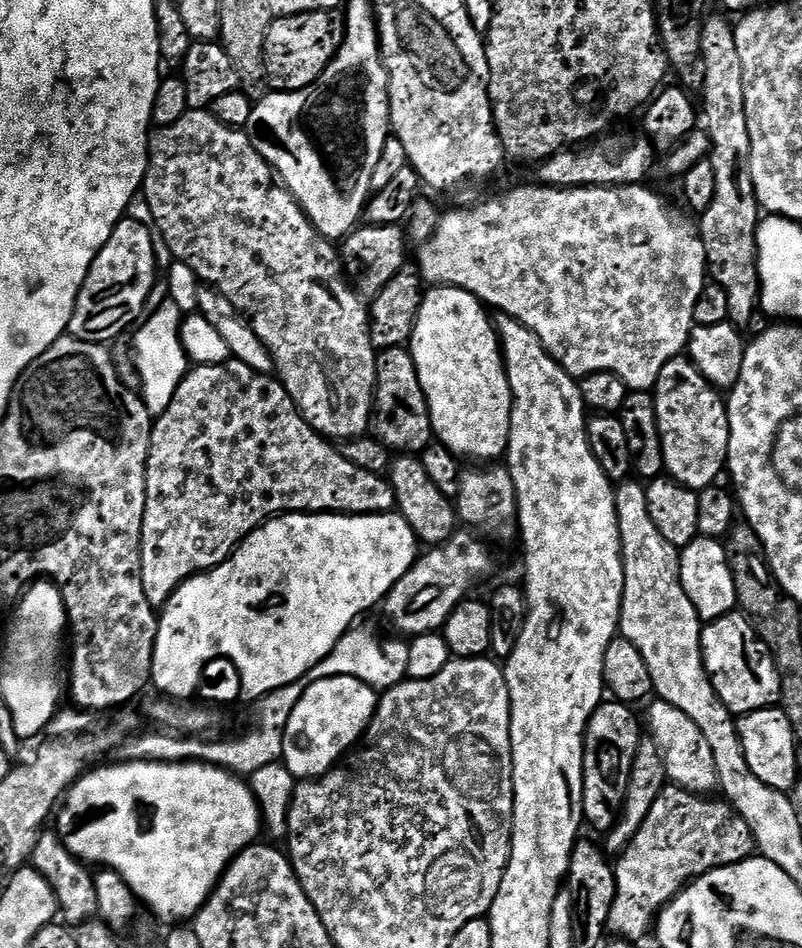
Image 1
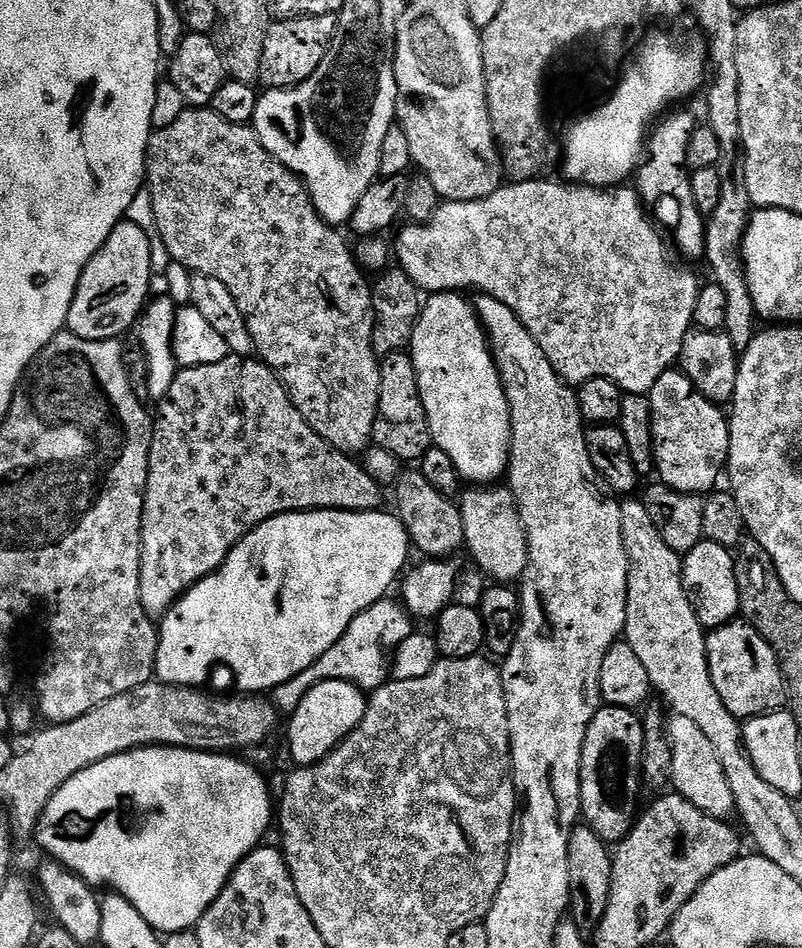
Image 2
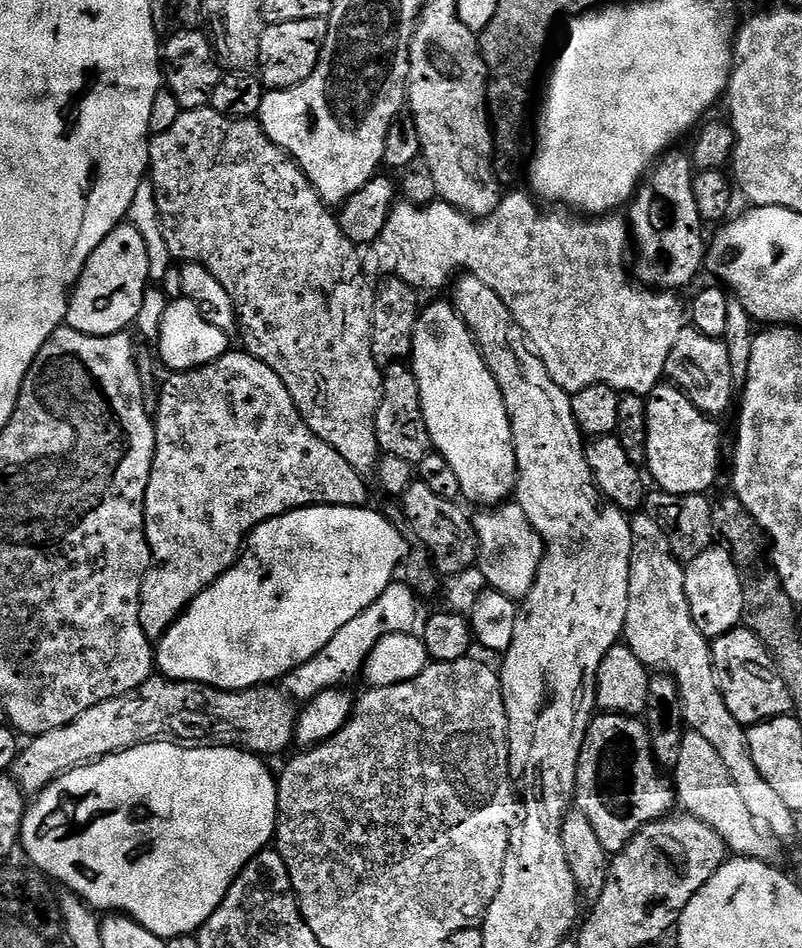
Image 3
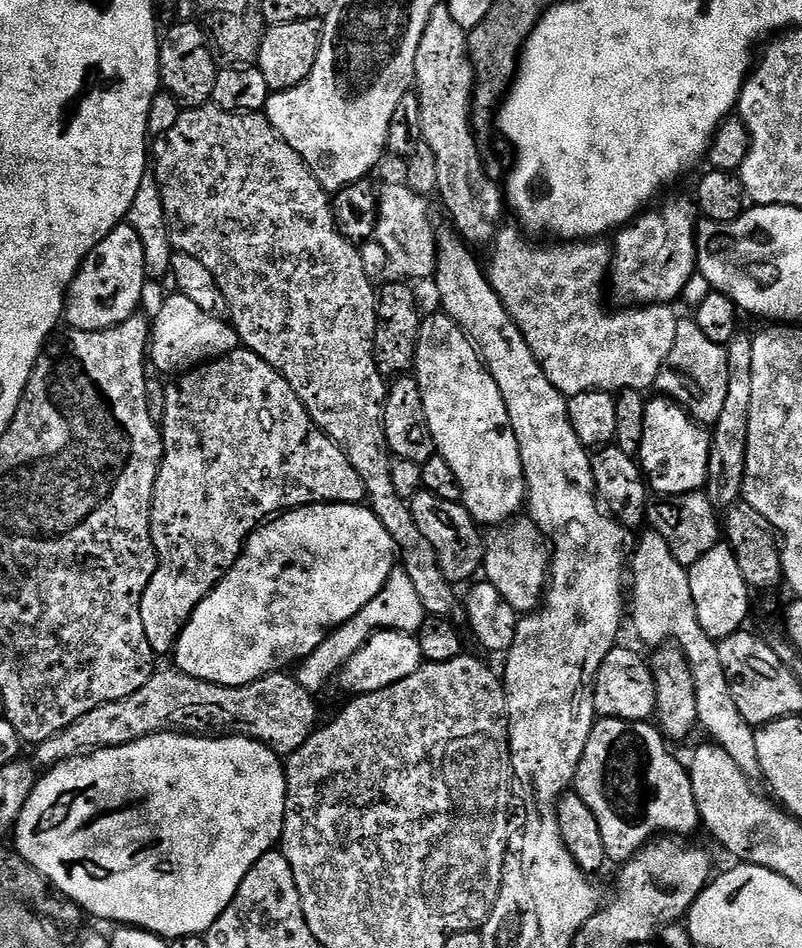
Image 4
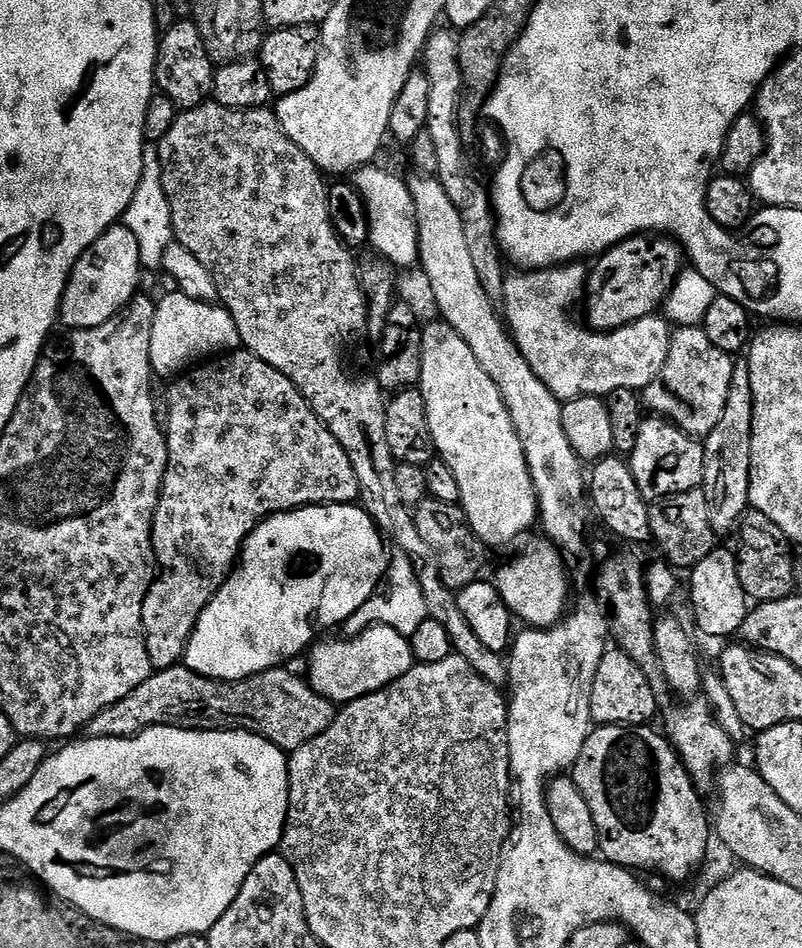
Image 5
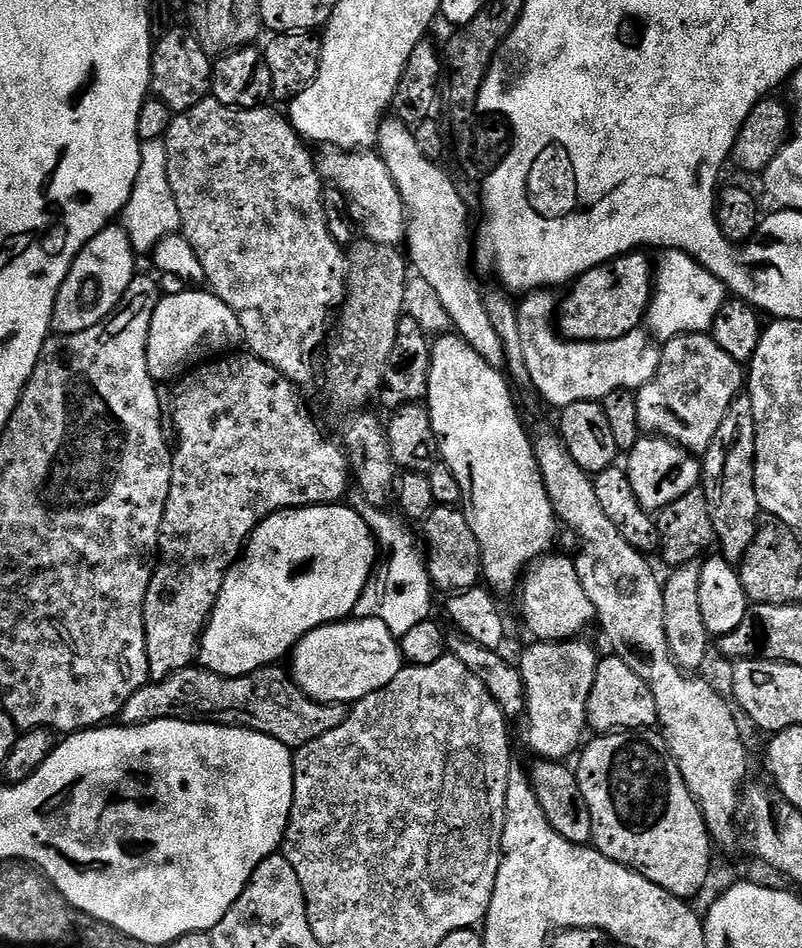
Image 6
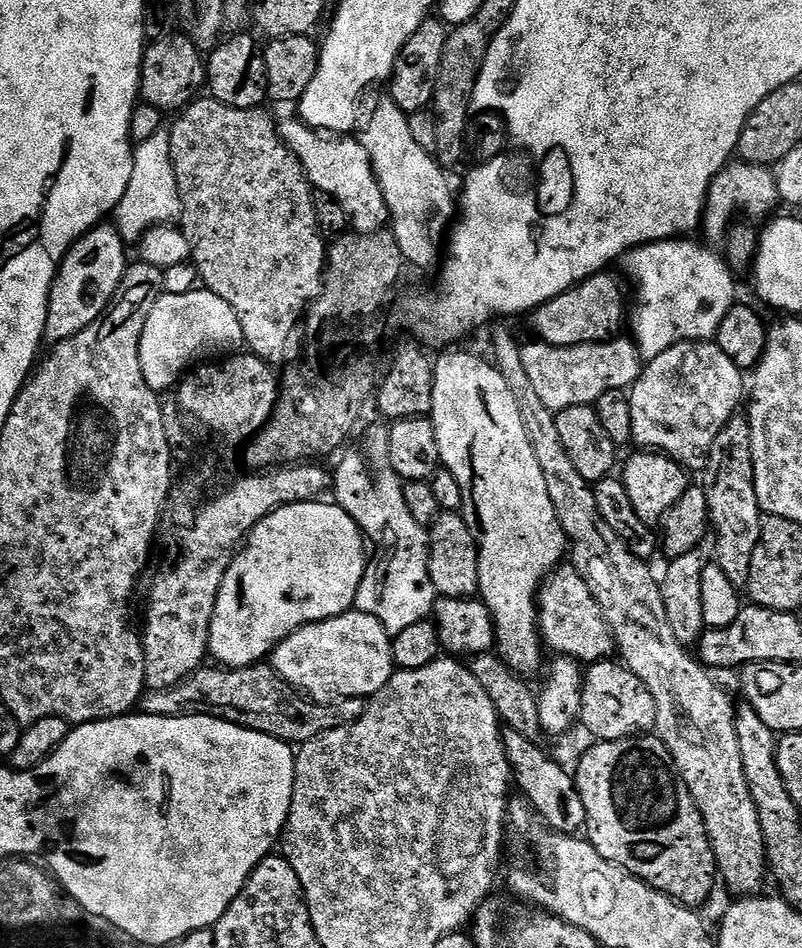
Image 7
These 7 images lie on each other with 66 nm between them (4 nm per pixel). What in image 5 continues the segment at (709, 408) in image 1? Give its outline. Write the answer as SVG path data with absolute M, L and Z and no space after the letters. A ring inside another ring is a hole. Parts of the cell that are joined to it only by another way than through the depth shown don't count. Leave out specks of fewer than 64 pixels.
M663 418L644 419L642 430L638 430L638 442L634 442L634 450L630 453L630 463L634 482L638 482L638 490L642 490L642 498L649 502L674 494L682 494L686 490L694 490L701 487L704 482L703 443L697 437L686 434L681 428Z

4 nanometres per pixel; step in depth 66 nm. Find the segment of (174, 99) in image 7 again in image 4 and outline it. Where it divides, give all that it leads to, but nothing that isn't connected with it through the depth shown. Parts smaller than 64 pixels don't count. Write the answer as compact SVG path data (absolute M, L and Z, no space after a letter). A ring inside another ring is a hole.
M177 22L160 36L160 83L185 109L203 108L214 94L218 60L207 32L196 22Z

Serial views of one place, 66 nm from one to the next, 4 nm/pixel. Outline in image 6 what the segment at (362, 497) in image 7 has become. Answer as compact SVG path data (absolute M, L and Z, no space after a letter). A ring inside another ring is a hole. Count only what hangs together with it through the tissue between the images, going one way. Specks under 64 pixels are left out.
M368 506L365 509L362 512L364 520L370 526L370 530L382 549L383 559L384 556L388 559L388 565L384 568L384 576L375 577L370 588L370 595L363 601L362 608L368 611L365 613L369 617L386 622L386 626L399 638L414 626L418 626L418 622L427 620L433 615L434 585L428 573L425 557L422 555L421 545L418 540L418 545L416 545L416 540L408 529L411 527L399 515L391 516L390 513L384 512L388 510L383 507Z

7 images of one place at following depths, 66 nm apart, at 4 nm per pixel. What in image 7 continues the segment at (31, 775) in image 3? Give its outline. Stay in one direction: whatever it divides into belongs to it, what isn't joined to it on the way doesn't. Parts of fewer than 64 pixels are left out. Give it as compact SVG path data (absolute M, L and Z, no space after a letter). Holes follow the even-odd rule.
M264 662L254 664L251 668L205 666L170 690L145 691L142 697L142 712L146 716L216 716L219 720L296 746L324 732L352 725L366 708L363 697L337 701L335 704L315 703L286 683L275 668Z

